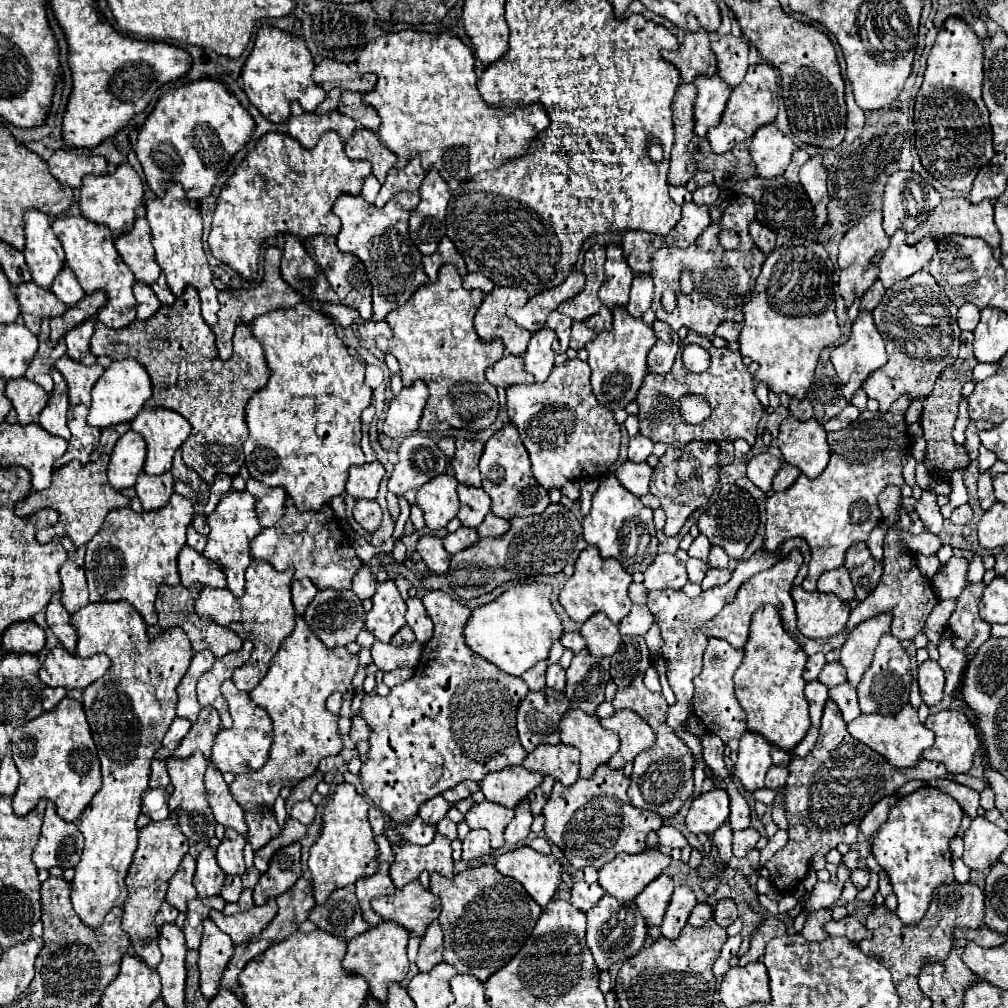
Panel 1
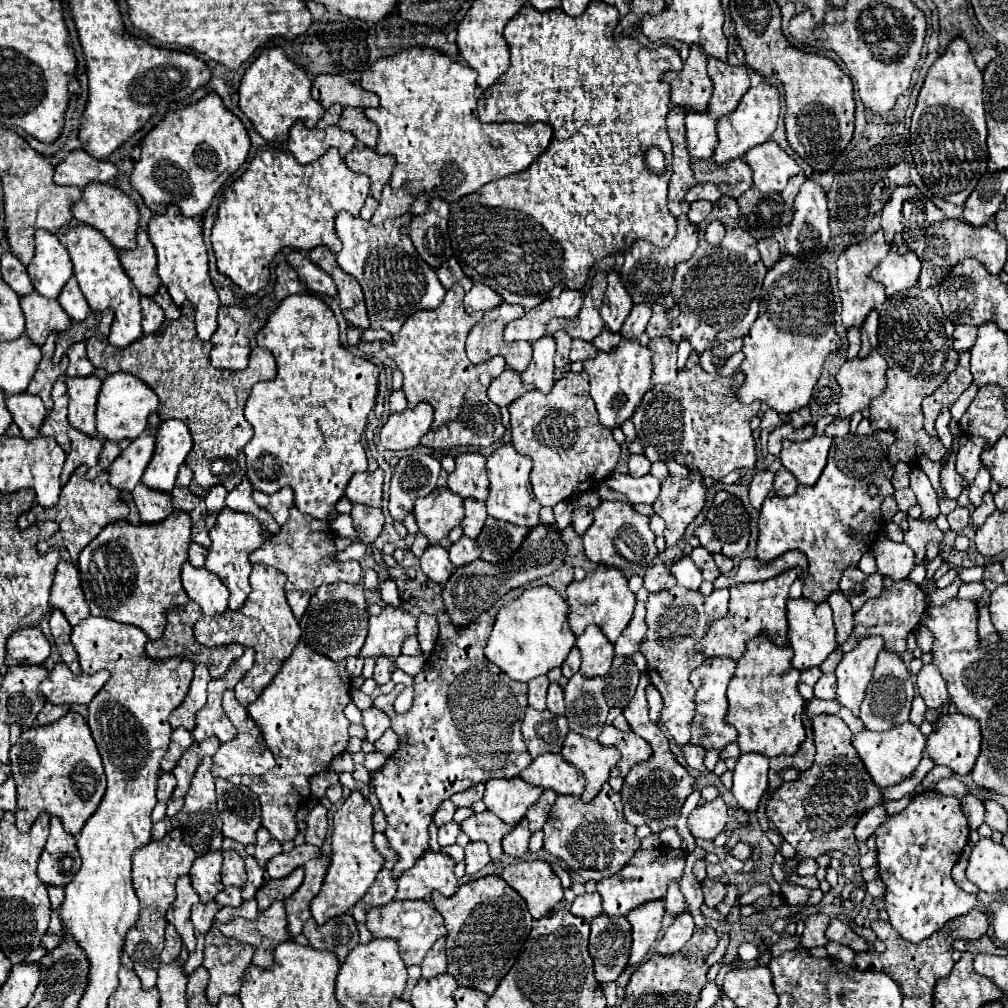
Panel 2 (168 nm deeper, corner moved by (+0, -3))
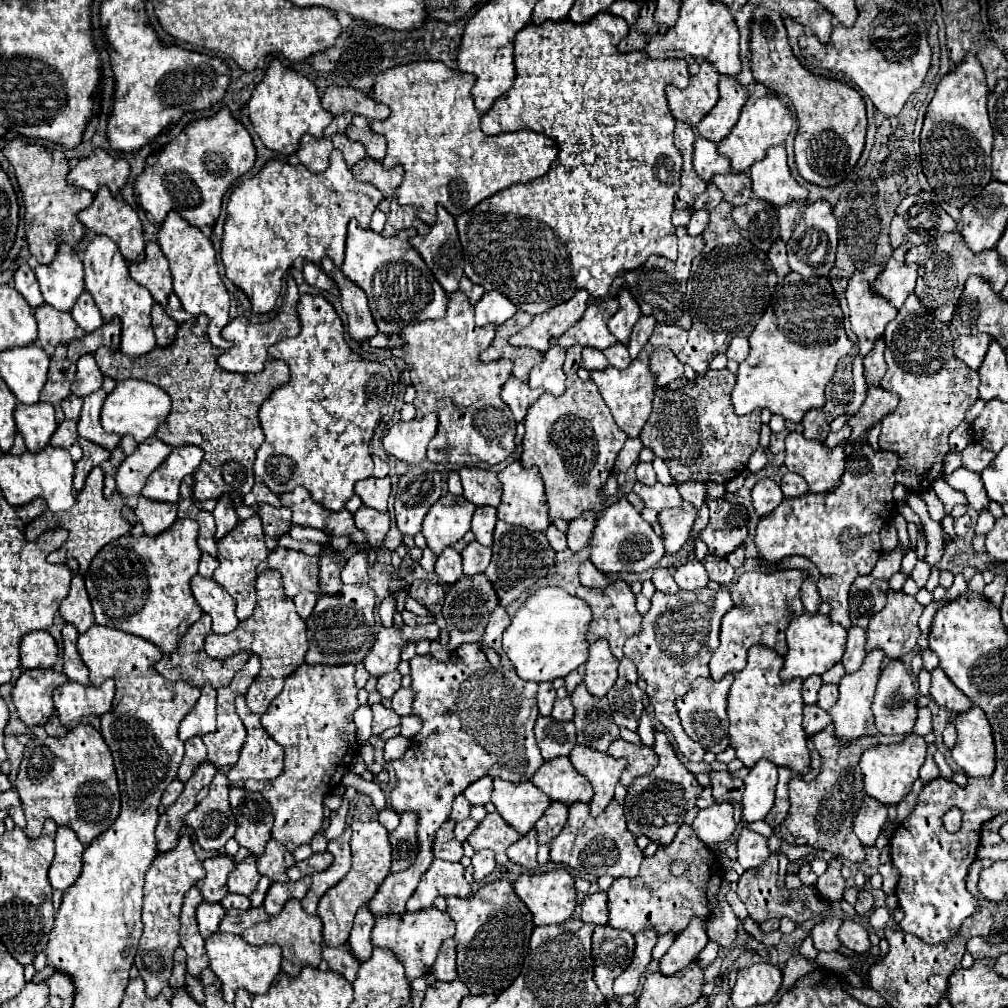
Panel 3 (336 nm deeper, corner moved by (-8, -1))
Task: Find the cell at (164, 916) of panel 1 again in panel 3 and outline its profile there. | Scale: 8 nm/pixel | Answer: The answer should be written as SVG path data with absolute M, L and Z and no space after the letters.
M183 947L175 949L175 965L169 979L171 987L183 987L185 985L185 951Z

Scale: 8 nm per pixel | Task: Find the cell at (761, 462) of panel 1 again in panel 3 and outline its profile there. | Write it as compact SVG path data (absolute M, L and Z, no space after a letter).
M763 477L755 483L751 497L753 497L753 507L759 513L759 517L765 517L781 503L783 493L781 493L779 485L773 479Z

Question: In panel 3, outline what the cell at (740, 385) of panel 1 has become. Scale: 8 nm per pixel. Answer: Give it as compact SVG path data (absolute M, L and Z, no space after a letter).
M707 369L695 381L679 377L667 387L655 389L653 411L639 439L669 465L677 481L695 479L725 485L747 467L751 453L759 449L759 413L735 415L729 397L733 385L735 375L731 371Z

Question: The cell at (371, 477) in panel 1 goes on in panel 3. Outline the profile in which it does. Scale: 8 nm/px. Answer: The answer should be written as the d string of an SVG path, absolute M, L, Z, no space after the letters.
M367 477L355 485L355 493L361 497L363 505L373 507L377 511L387 511L387 501L389 501L389 477Z

